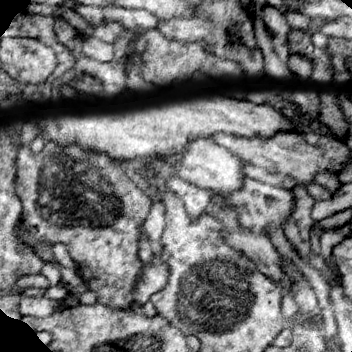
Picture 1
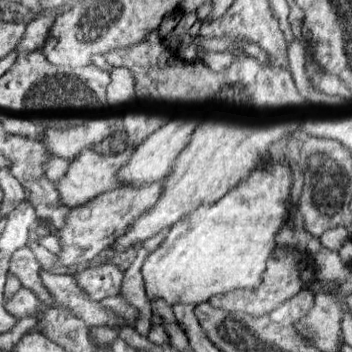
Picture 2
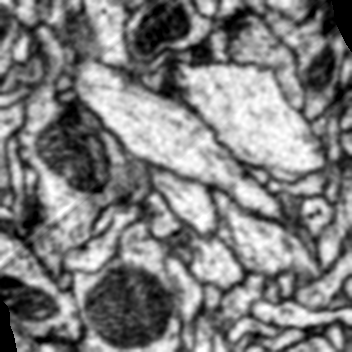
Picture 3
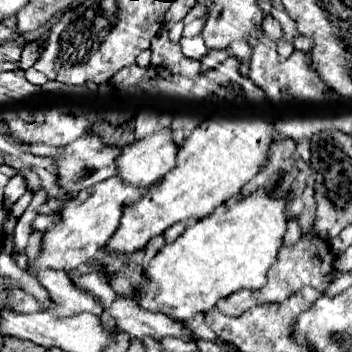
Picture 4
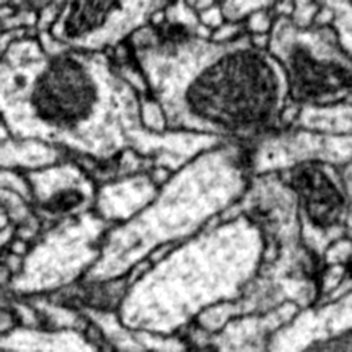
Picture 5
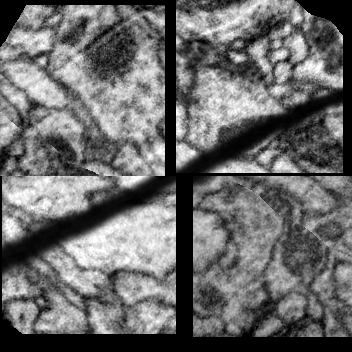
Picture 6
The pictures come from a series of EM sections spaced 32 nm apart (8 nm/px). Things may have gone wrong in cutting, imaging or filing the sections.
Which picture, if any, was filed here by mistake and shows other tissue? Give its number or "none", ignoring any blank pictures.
none

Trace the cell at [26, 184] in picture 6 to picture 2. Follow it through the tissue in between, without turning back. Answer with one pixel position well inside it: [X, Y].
[90, 229]

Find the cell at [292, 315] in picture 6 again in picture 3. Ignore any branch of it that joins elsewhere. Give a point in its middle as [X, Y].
[206, 5]

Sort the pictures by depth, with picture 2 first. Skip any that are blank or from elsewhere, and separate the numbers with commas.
2, 3, 1, 4, 5, 6

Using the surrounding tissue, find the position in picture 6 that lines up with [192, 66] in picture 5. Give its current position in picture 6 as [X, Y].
[242, 106]

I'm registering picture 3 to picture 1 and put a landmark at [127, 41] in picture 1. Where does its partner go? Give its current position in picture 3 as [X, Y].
[232, 11]

